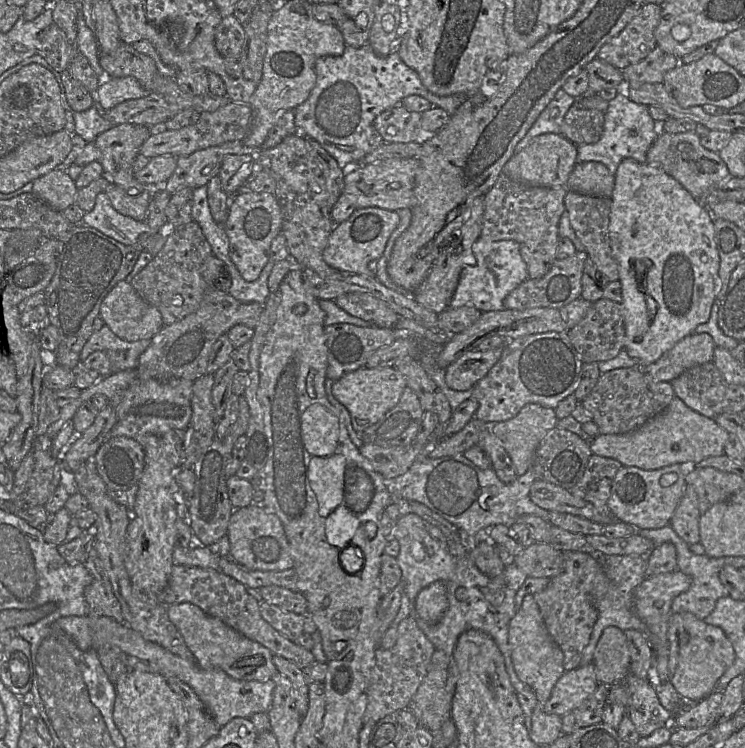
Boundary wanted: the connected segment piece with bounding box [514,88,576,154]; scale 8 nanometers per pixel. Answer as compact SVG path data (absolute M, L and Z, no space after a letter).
M560 88L553 99L540 113L537 120L519 141L514 149L514 154L526 147L532 138L544 134L555 133L562 135L562 123L566 112L576 102L576 99Z

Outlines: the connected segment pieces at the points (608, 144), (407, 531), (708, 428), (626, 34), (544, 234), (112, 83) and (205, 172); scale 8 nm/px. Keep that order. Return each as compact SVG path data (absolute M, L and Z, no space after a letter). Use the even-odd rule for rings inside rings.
M619 88L604 112L603 132L600 138L592 144L577 145L576 163L597 161L604 164L614 175L623 159L631 158L639 163L647 163L646 152L659 133L660 125L651 118L648 106L631 101L625 89Z
M404 513L397 521L394 537L399 542L400 552L396 559L402 570L405 593L392 625L398 626L403 619L413 615L414 601L423 588L436 581L443 581L446 585L448 609L442 619L435 624L429 624L416 616L415 619L418 627L431 641L435 649L445 652L449 658L446 680L447 693L453 698L459 677L457 665L452 658L459 636L469 629L482 631L494 640L504 657L505 668L522 708L525 727L529 732L537 697L533 689L518 678L513 667L508 643L509 623L516 614L515 596L528 576L516 564L506 566L503 572L496 577L482 574L470 559L469 554L461 559L452 556L446 543L441 543L429 534L428 525L414 513Z
M675 396L665 410L639 428L626 434L599 434L590 442L590 449L593 454L615 459L624 467L656 470L673 464L696 464L709 457L722 456L728 438L729 433L715 420L692 410Z
M643 4L622 31L600 48L597 58L621 71L646 58L656 46L654 31L660 13L660 5Z
M503 174L484 196L484 215L481 236L489 240L514 240L519 244L520 254L528 269L528 278L537 279L544 276L556 260L559 241L558 224L565 211L564 197L568 189L566 186L545 188L530 186L513 180Z
M132 76L104 77L96 90L99 103L104 110L110 110L126 100L143 98L149 94L150 92Z
M233 141L178 156L173 174L162 186L154 188L174 194L184 187L195 189L207 185L214 176L219 176L222 161L227 155L243 153L250 153L243 141Z

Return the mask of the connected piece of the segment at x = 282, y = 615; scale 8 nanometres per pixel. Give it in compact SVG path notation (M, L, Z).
M266 602L260 605L260 614L281 635L292 642L304 634L303 616L290 611L284 611L278 606Z

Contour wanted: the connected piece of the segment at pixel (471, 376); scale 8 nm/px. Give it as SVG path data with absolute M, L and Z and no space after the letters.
M500 346L486 351L466 351L447 367L447 385L457 391L472 389L497 363L504 348L505 346Z

